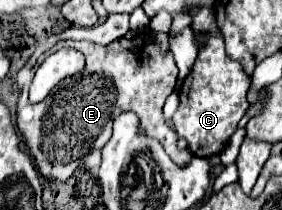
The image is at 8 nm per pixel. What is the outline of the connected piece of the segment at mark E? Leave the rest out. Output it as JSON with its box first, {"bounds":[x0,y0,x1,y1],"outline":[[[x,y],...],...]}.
{"bounds":[17,31,191,181],"outline":[[[149,31],[147,33],[137,33],[137,37],[133,37],[133,39],[121,37],[121,39],[109,43],[105,47],[103,45],[95,45],[95,43],[89,41],[59,41],[37,59],[36,65],[39,66],[47,55],[58,51],[65,45],[73,49],[79,49],[85,55],[85,59],[87,59],[85,69],[81,71],[79,79],[77,79],[77,75],[73,75],[69,79],[63,79],[47,95],[47,99],[43,99],[41,103],[29,103],[29,85],[24,85],[21,88],[19,107],[17,107],[19,133],[25,137],[29,153],[35,157],[37,167],[39,167],[39,171],[41,171],[41,175],[45,179],[51,179],[51,181],[69,179],[73,175],[73,171],[81,165],[81,159],[85,159],[93,149],[103,147],[111,139],[113,119],[117,115],[121,115],[123,111],[135,111],[139,115],[143,131],[147,135],[159,139],[173,161],[179,161],[179,165],[185,165],[191,159],[189,151],[179,151],[179,147],[177,147],[177,139],[179,137],[177,137],[175,129],[171,129],[167,125],[167,121],[163,119],[163,103],[173,93],[175,83],[177,83],[177,65],[175,65],[173,53],[159,49],[155,45],[155,37]]]}

